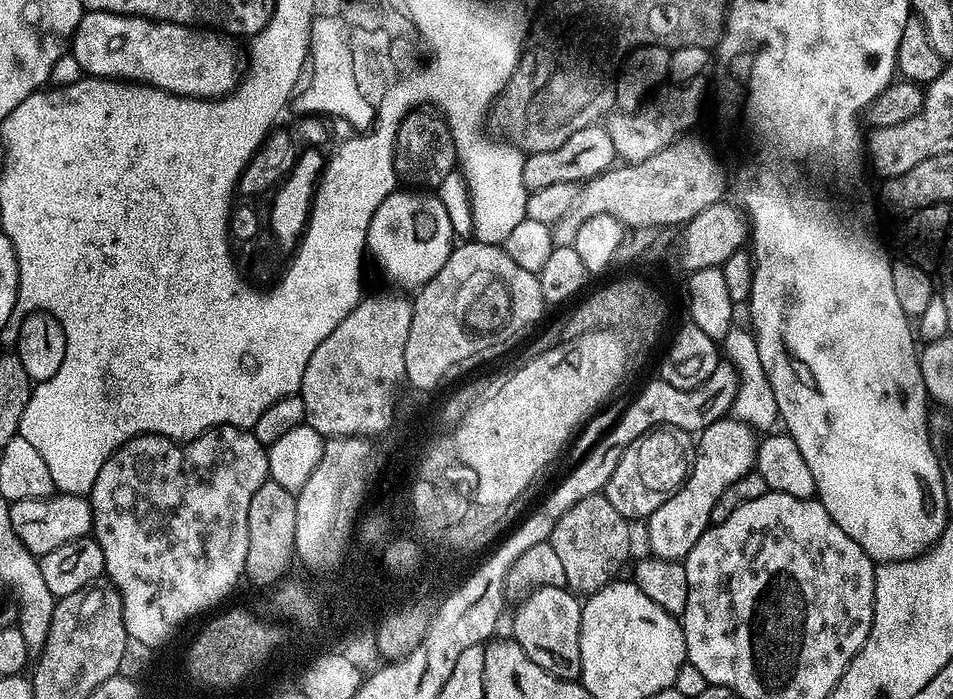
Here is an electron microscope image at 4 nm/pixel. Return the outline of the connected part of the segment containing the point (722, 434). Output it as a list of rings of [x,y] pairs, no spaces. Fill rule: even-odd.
[[[725,418],[714,422],[699,434],[698,441],[700,445],[694,448],[690,475],[680,493],[672,499],[668,516],[664,516],[660,509],[660,516],[654,516],[660,528],[668,528],[668,532],[656,540],[656,546],[652,549],[657,557],[664,560],[680,562],[687,558],[694,545],[704,536],[709,513],[714,510],[718,500],[740,480],[749,479],[757,467],[758,436],[753,427],[743,420]]]

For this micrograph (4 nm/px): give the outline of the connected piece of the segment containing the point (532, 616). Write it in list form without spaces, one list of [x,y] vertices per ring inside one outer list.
[[[540,586],[535,590],[537,592],[521,606],[516,616],[514,639],[535,664],[557,680],[579,681],[584,674],[580,661],[581,601],[576,601],[567,587]]]

